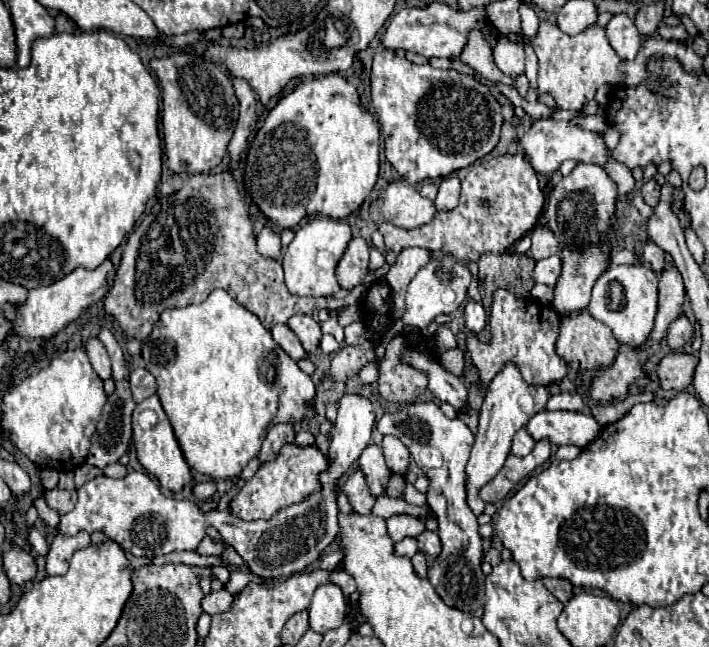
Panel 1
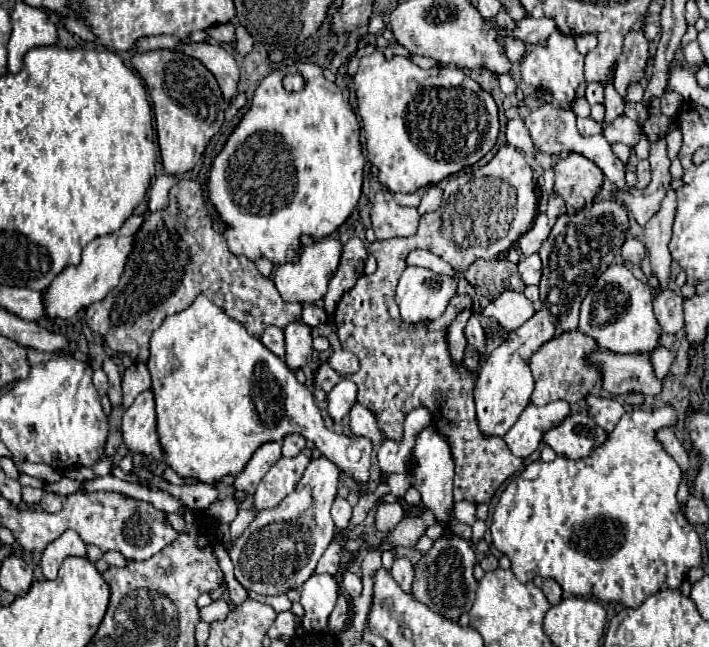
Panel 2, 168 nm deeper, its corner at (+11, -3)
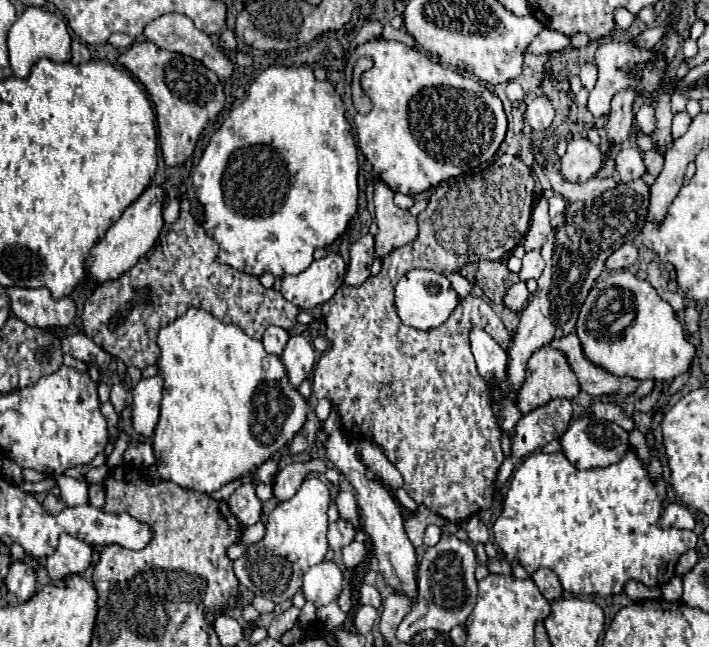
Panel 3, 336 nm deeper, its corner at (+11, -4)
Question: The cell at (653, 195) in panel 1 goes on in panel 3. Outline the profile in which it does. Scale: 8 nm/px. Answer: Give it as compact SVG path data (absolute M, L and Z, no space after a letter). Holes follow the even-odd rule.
M647 150L647 152L643 154L643 160L645 160L645 166L647 166L647 172L653 174L653 176L657 176L657 174L661 172L663 162L665 162L663 154L657 152L657 150Z

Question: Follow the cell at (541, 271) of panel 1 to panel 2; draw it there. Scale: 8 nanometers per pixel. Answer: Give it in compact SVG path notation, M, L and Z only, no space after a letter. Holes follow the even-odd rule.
M529 255L519 261L519 275L525 285L537 285L541 279L541 259L539 255Z

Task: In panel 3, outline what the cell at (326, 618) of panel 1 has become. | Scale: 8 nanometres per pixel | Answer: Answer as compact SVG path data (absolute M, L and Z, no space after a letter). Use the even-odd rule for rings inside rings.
M323 560L307 570L303 578L303 592L305 598L311 600L315 606L325 606L339 598L341 584L343 584L341 568L331 560Z

